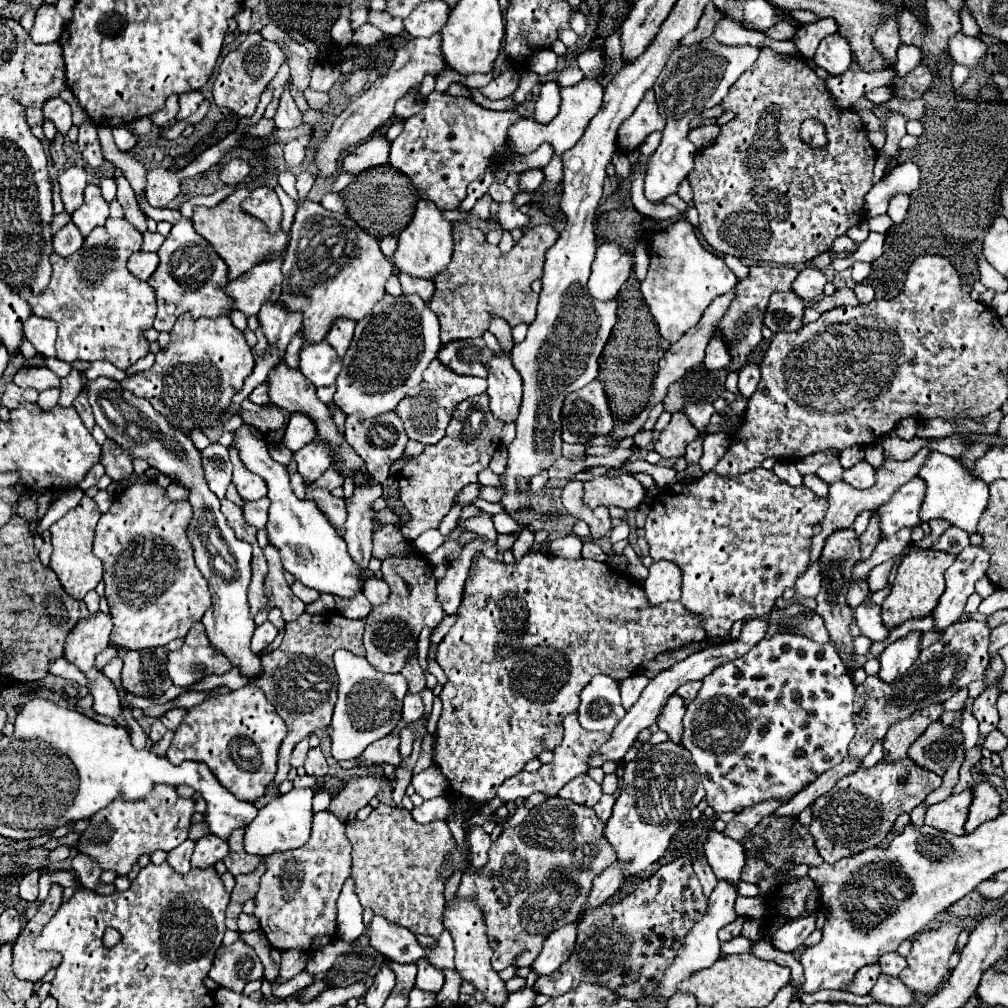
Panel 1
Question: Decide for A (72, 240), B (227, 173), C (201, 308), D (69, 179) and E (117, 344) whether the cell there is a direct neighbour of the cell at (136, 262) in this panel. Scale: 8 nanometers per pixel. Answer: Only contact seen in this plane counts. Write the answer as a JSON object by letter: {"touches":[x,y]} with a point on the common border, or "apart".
{"A":"apart","B":"apart","C":{"touches":[156,266]},"D":"apart","E":{"touches":[130,271]}}

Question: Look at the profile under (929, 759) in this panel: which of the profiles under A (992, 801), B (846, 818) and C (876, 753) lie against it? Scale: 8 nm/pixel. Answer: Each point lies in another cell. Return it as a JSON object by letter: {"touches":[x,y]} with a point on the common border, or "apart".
{"A":"apart","B":{"touches":[923,767]},"C":"apart"}

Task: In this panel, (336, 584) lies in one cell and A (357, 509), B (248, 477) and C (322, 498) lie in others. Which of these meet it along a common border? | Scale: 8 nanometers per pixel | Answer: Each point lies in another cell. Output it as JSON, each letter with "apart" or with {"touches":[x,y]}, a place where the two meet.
{"A":{"touches":[350,555]},"B":{"touches":[249,469]},"C":{"touches":[319,508]}}

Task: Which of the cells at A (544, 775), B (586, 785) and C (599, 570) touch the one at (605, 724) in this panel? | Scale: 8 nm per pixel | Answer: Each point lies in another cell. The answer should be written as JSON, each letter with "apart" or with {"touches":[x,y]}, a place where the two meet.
{"A":{"touches":[589,729]},"B":"apart","C":{"touches":[588,683]}}

